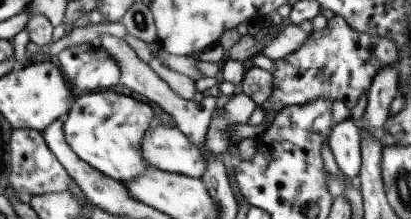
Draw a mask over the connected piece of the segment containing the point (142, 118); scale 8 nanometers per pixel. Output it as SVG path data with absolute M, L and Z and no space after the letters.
M116 92L80 95L71 101L62 125L63 136L68 147L82 161L100 173L120 182L128 182L147 166L140 159L140 140L148 122L154 115L150 104L136 100L136 97Z

